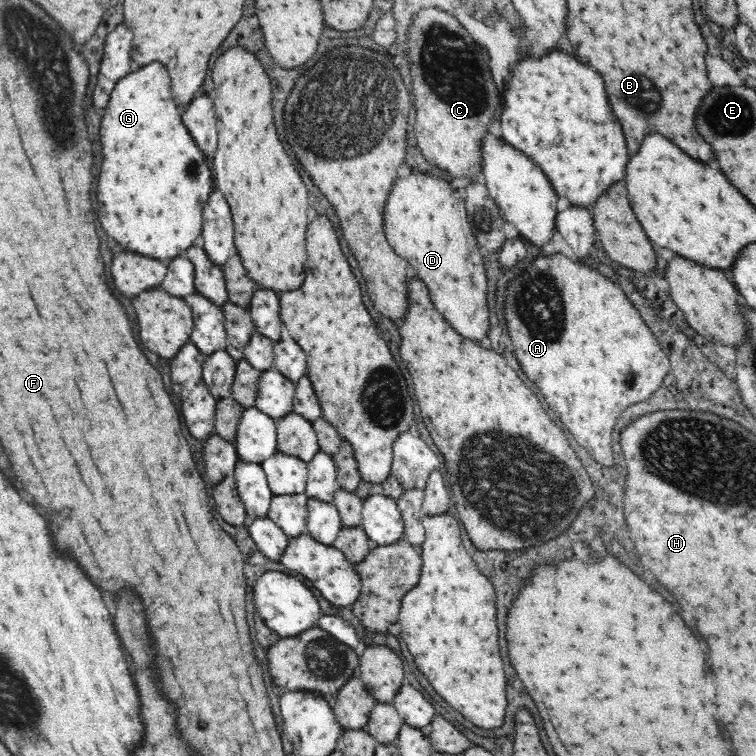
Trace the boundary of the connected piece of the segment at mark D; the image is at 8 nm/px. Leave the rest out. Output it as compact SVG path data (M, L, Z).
M413 171L409 176L398 177L396 182L392 185L390 189L390 194L388 195L386 206L384 209L384 232L386 232L387 241L390 246L396 251L398 256L401 256L404 260L407 260L412 272L420 279L425 286L427 286L429 292L429 299L433 302L437 311L449 322L453 329L466 336L466 338L472 338L472 340L480 340L482 336L486 336L488 332L488 326L490 326L490 320L488 320L488 300L486 300L486 268L484 268L484 260L482 260L482 254L478 251L480 247L473 235L472 229L470 228L470 223L468 220L468 213L465 207L465 199L460 196L458 189L452 188L449 182L441 177L432 175L431 173L421 173L420 171Z

